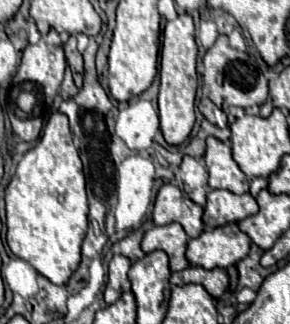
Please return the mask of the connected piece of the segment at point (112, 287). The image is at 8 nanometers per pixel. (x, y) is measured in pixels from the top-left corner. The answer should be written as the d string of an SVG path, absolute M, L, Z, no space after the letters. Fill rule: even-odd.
M114 255L110 261L108 269L108 283L104 289L104 301L106 305L112 305L124 291L130 291L130 281L128 281L128 269L130 269L130 259L124 255Z

